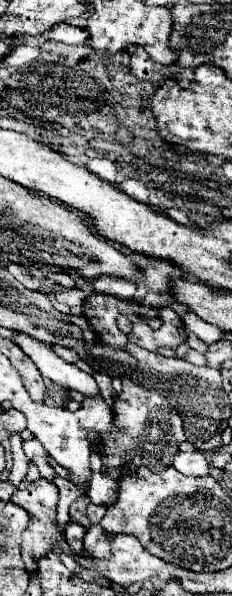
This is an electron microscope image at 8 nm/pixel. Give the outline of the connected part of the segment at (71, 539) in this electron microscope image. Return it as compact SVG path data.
M69 520L67 526L65 526L65 540L69 542L71 550L81 554L81 546L83 546L83 536L85 536L85 528L75 522L75 520Z

